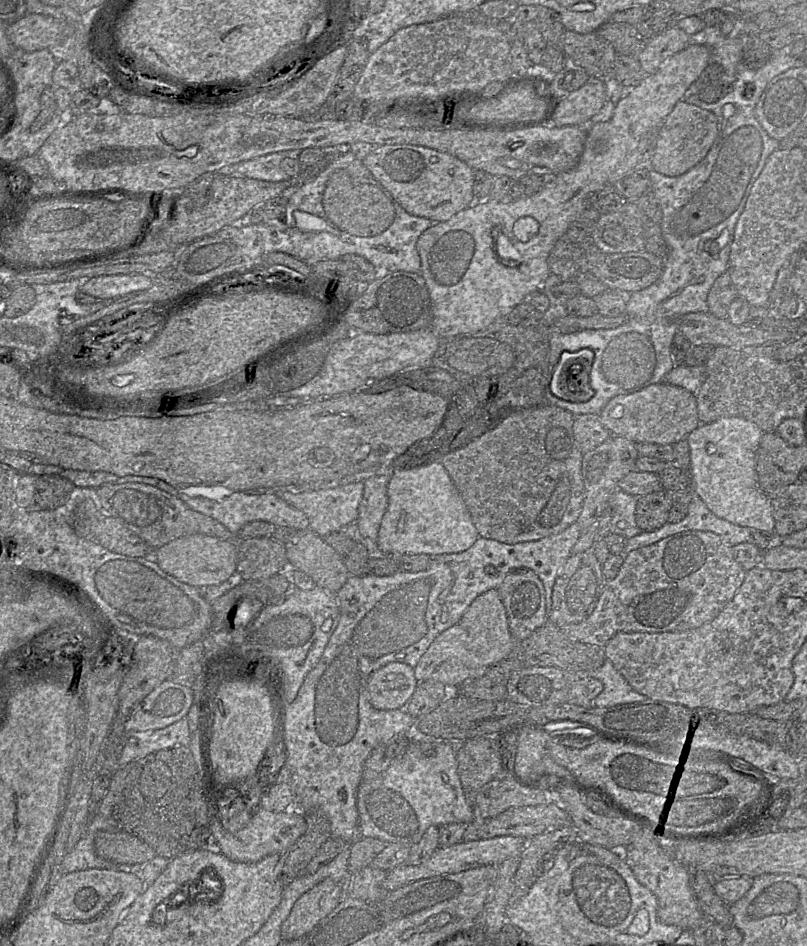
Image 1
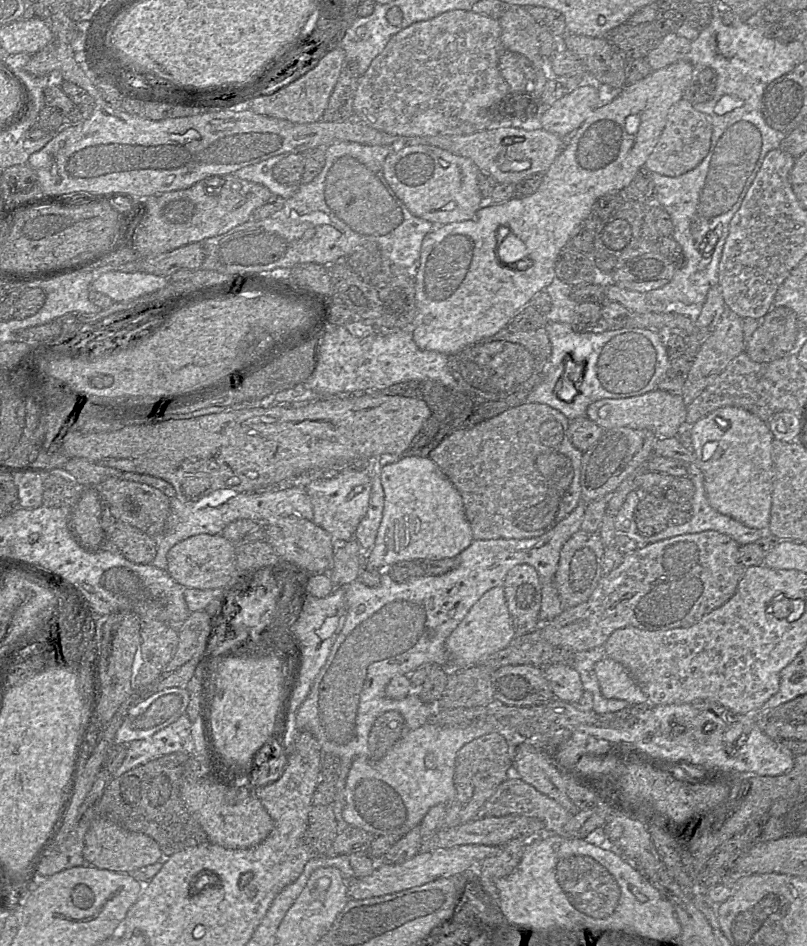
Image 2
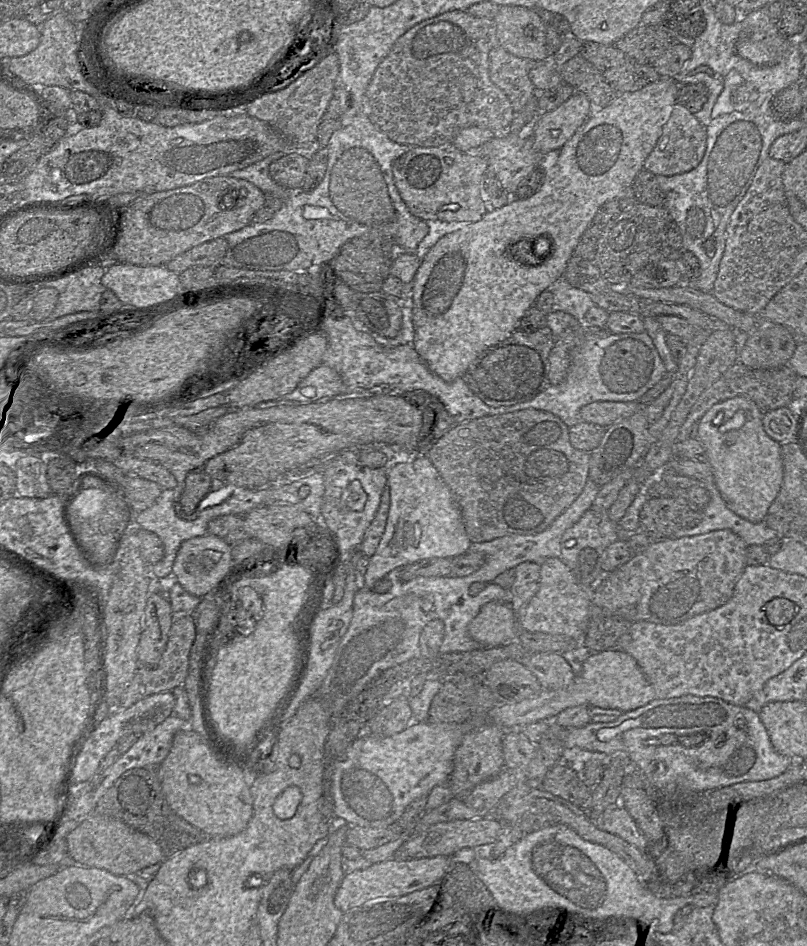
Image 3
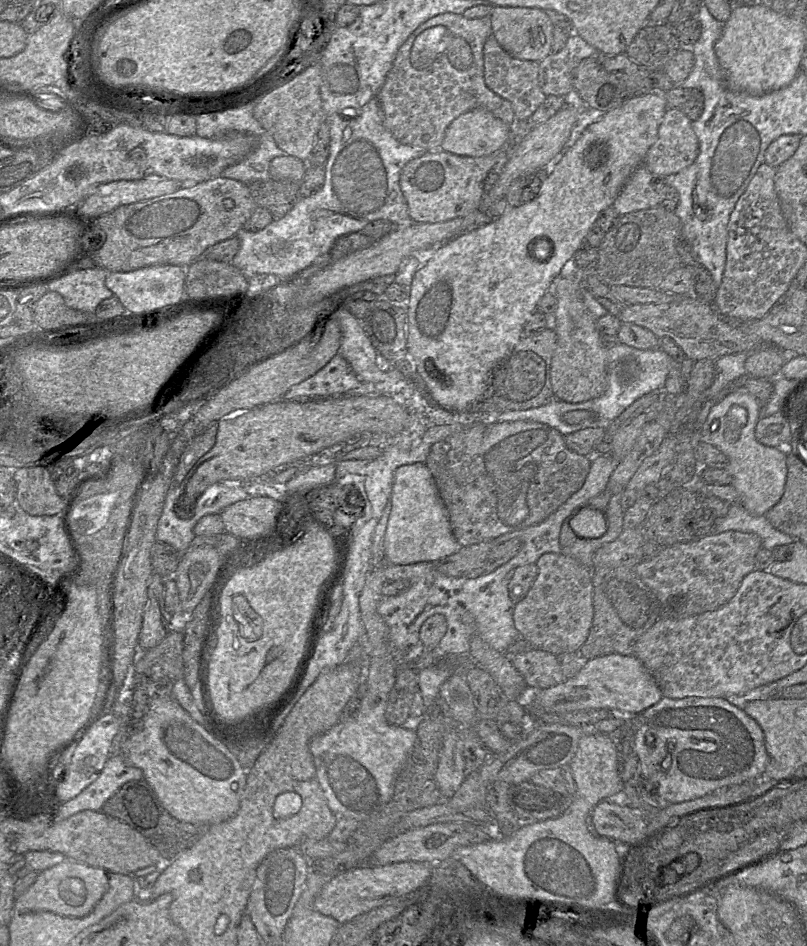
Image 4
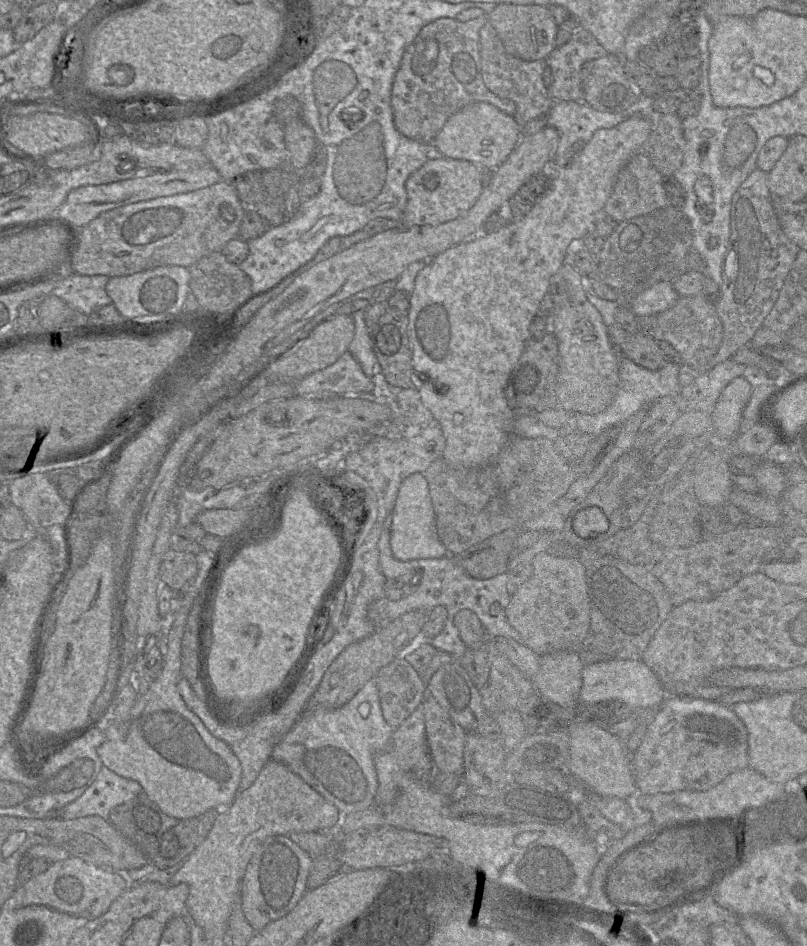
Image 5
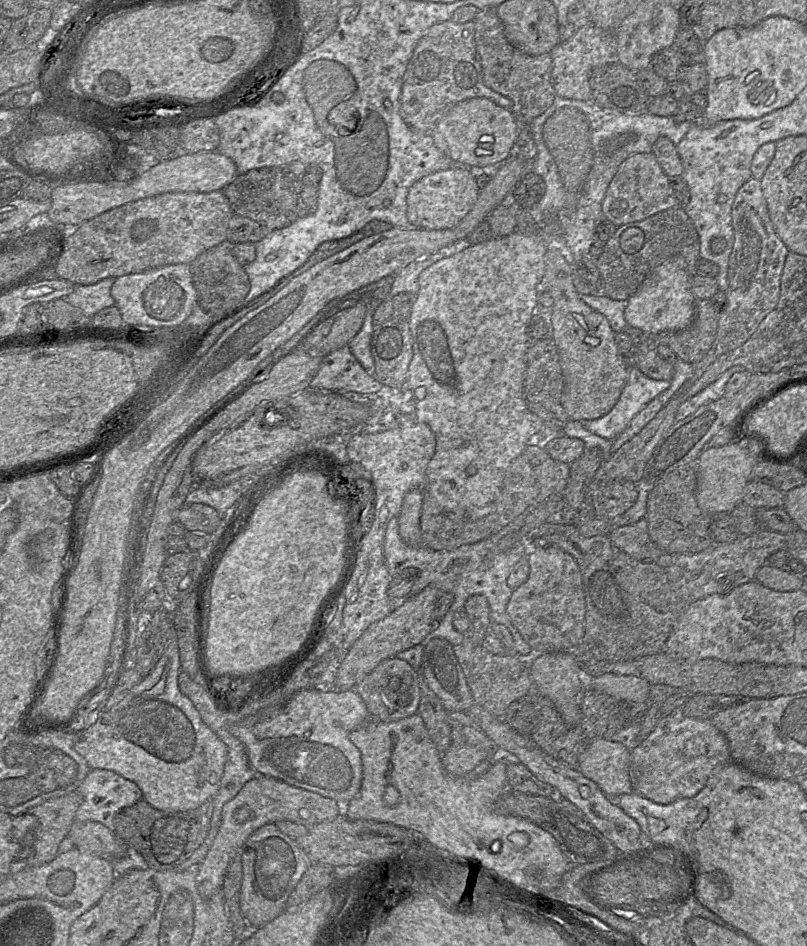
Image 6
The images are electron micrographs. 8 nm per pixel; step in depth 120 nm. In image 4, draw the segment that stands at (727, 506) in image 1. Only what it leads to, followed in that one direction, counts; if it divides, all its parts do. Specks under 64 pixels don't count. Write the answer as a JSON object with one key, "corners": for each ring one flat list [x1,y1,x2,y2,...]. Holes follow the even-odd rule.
{"corners":[[733,390,718,400,710,409,700,431,700,441,711,444,724,453,729,463,726,470,732,476,732,486,739,494,739,503,751,514,763,516,779,502,786,484,787,455,775,447,765,446,755,438,755,427,760,419,760,404,747,390]]}

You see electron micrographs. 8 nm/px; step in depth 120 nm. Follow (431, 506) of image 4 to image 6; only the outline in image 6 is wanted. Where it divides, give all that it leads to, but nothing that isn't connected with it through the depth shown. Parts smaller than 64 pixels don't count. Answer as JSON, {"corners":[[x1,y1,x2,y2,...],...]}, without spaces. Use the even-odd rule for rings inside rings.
{"corners":[[413,488,406,492,399,513,399,534,411,546,424,546,420,530,420,515,423,503,423,488]]}

